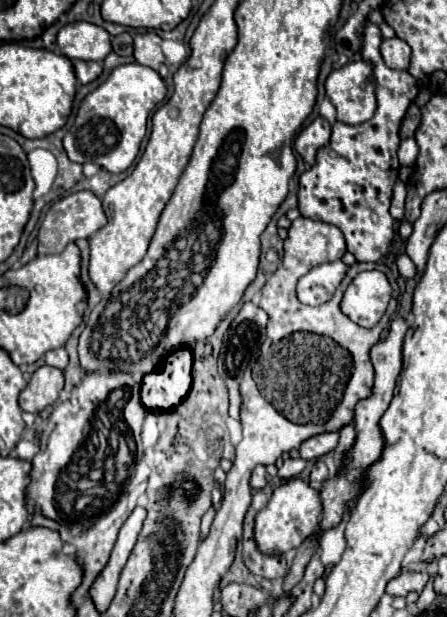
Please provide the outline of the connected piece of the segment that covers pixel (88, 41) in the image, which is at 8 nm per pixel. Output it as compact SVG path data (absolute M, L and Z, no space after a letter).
M72 22L66 24L56 38L58 48L70 60L94 60L102 62L110 52L110 34L90 22Z

